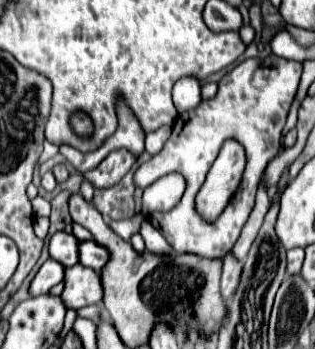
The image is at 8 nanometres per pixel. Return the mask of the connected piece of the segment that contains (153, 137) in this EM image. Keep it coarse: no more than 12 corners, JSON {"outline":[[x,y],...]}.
{"outline":[[167,125],[147,133],[145,151],[159,153],[171,137]]}

